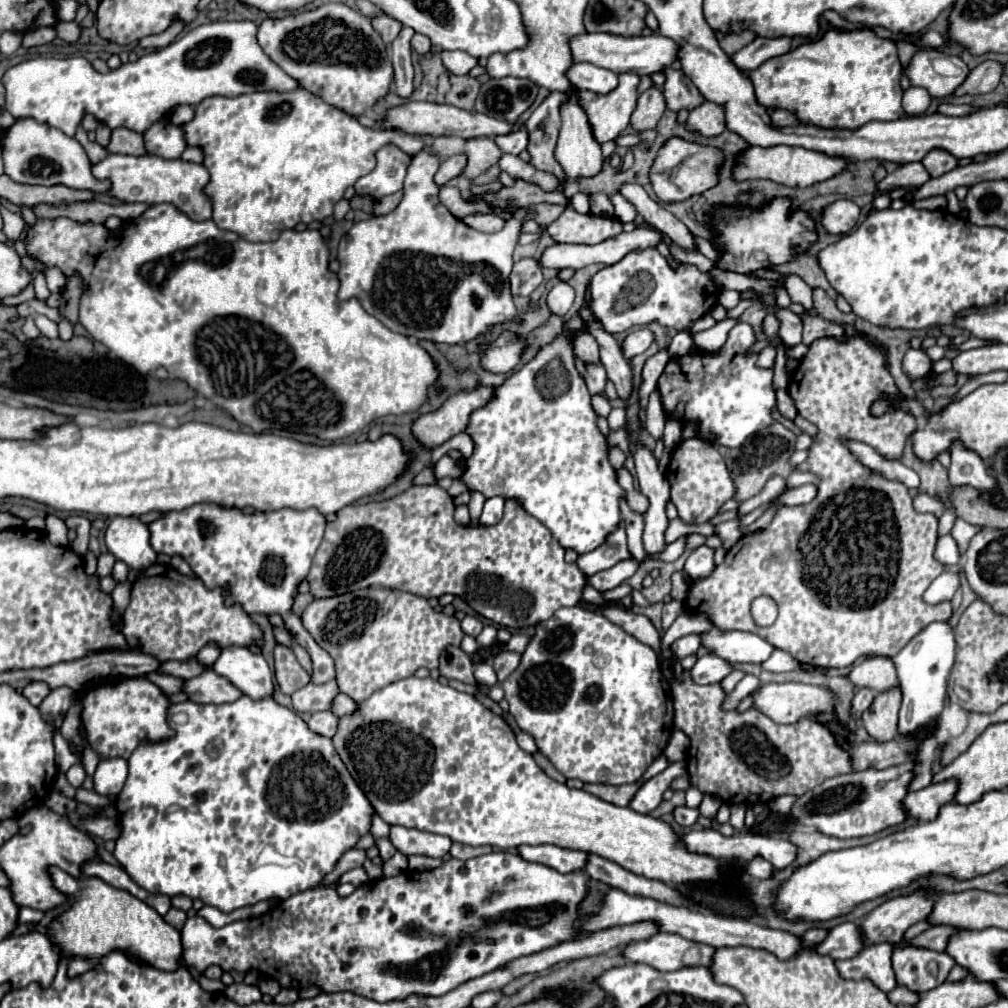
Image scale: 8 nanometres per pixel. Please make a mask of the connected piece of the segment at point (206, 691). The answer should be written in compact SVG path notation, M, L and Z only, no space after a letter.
M210 668L200 676L184 680L182 692L188 696L188 700L198 704L226 704L242 696L238 688L234 688L226 678L214 674Z

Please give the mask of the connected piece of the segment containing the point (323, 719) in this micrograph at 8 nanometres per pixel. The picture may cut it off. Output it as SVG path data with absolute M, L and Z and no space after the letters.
M314 712L308 720L308 728L320 736L332 738L338 728L338 716L334 716L332 712Z

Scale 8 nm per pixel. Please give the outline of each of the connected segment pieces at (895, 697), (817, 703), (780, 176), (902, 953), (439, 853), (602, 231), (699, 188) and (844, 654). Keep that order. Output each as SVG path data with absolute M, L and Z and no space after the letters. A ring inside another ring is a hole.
M890 688L890 692L876 694L872 706L862 714L862 726L876 742L888 742L896 736L900 704L902 704L900 690Z
M796 682L760 684L758 690L752 692L752 700L754 708L778 724L792 724L800 718L816 716L832 710L836 704L836 698L830 690Z
M752 146L746 150L740 158L740 164L734 168L734 178L736 180L748 180L748 178L768 178L774 182L780 182L784 186L812 186L816 182L828 180L836 176L848 162L842 158L832 158L822 152L806 150L800 146L774 146L774 148L758 148Z
M904 946L894 950L892 964L898 986L904 986L912 992L928 992L946 980L948 972L954 966L954 960L942 952ZM932 962L936 964L936 974L928 970Z
M390 826L388 840L394 844L396 850L400 850L406 856L422 854L430 858L444 858L452 846L452 840L448 836L404 826Z
M566 208L560 218L548 226L548 234L562 244L600 244L622 232L622 222L618 218L578 214Z
M672 136L662 144L662 148L656 154L656 160L650 168L650 182L658 200L662 200L664 204L684 202L690 196L696 196L714 188L718 184L718 172L722 164L724 164L724 154L720 148L702 146L702 144Z
M832 336L814 340L790 376L788 392L798 414L818 428L808 448L808 458L794 466L796 472L812 472L820 478L816 484L818 494L810 504L778 508L764 530L742 536L710 576L694 580L688 586L684 608L694 614L708 614L712 624L722 630L754 632L774 648L792 654L800 664L816 668L830 668L830 660L839 660L839 668L847 667L862 654L894 656L926 624L948 622L952 616L950 602L930 606L922 600L924 590L944 572L944 566L934 558L938 520L934 514L916 512L908 488L864 466L844 446L844 440L864 442L886 460L900 460L906 442L918 430L918 420L900 406L892 406L882 416L870 414L876 400L898 400L904 394L884 366L882 352L870 348L862 338L852 338L846 344L840 344ZM758 596L770 596L778 604L778 618L772 626L756 626L750 616L750 604Z

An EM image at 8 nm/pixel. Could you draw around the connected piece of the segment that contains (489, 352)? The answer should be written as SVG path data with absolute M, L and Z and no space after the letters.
M502 334L482 350L482 366L490 372L510 372L526 348L524 340L512 334Z

